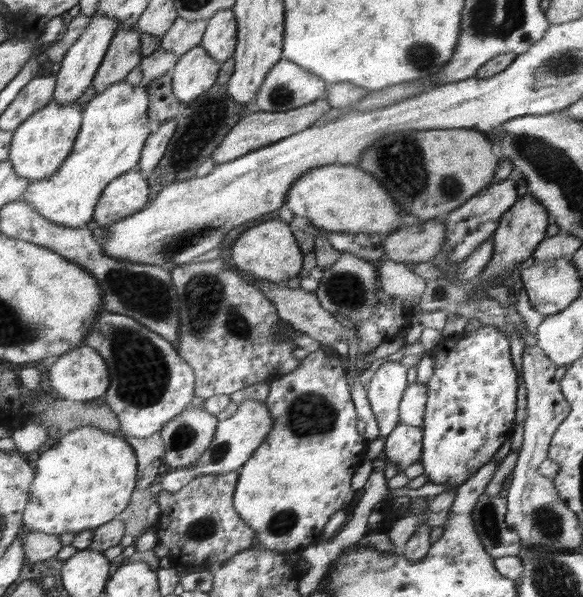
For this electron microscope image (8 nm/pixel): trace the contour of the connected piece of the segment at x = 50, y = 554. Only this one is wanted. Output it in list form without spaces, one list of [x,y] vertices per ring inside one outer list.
[[[26,527],[22,528],[19,538],[24,539],[26,557],[32,563],[44,563],[60,554],[60,550],[64,548],[64,542],[62,542],[60,535],[45,534],[41,531],[30,532],[30,530],[26,530]]]

